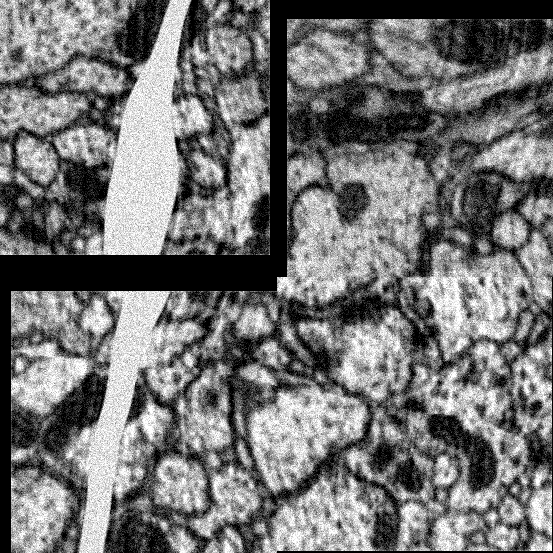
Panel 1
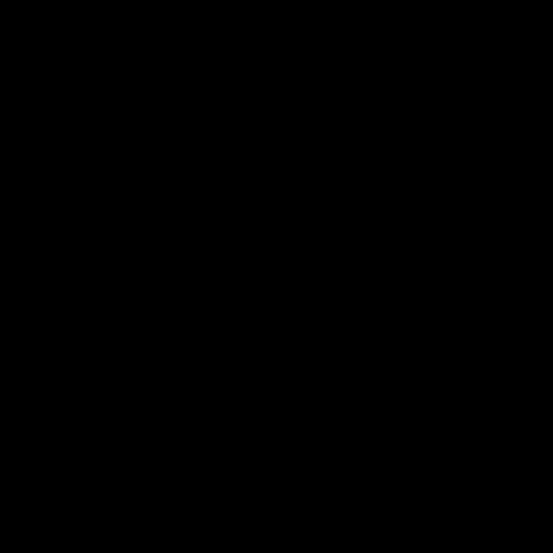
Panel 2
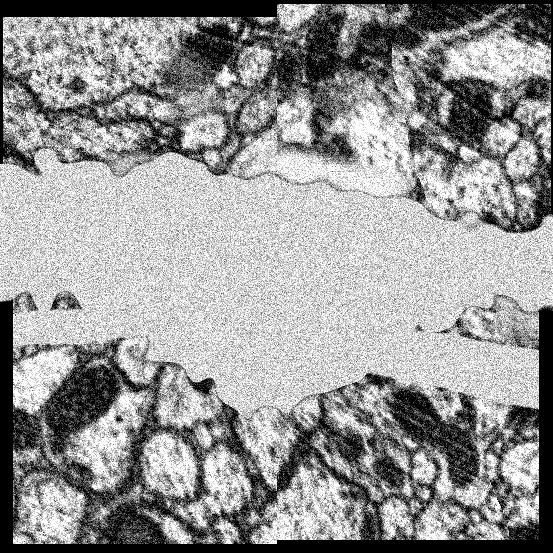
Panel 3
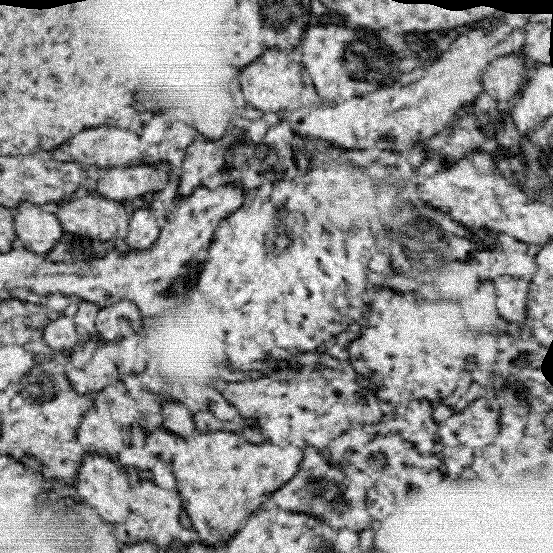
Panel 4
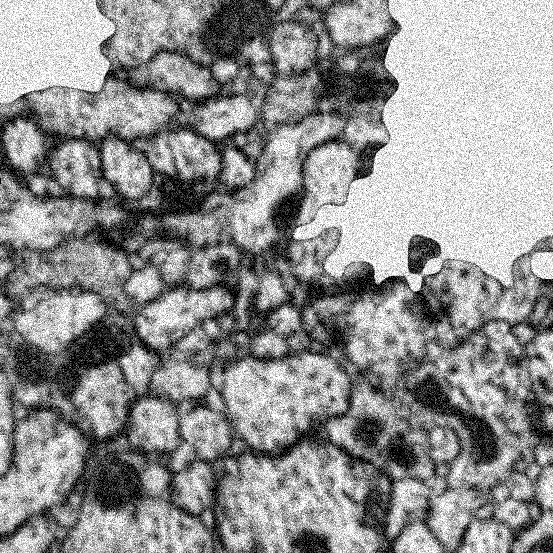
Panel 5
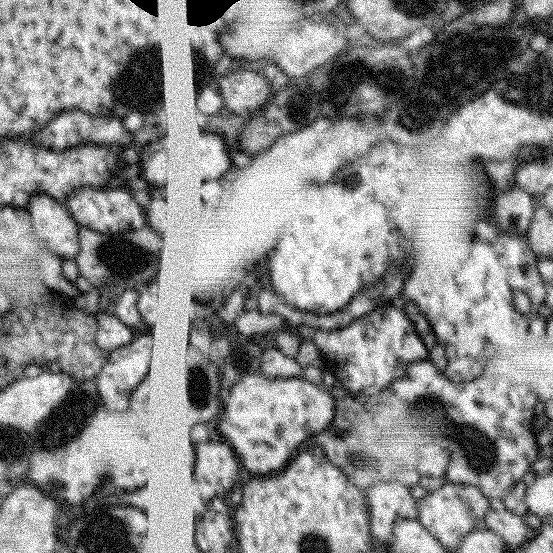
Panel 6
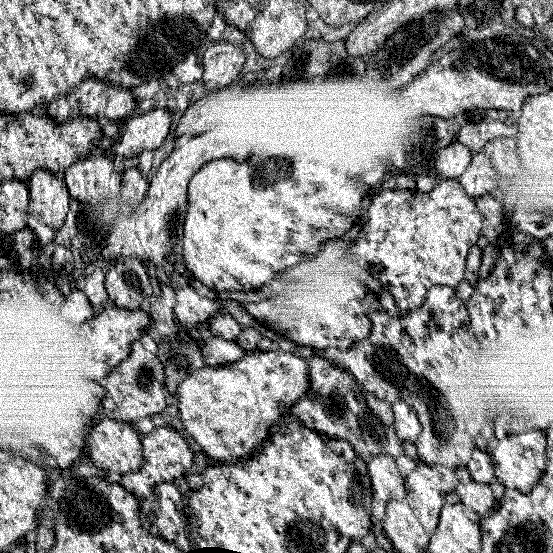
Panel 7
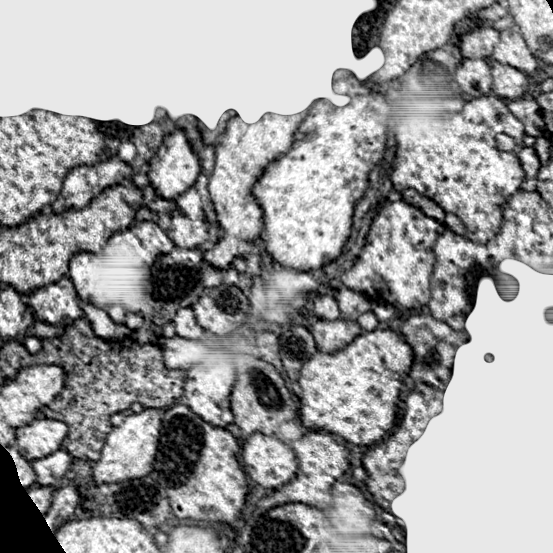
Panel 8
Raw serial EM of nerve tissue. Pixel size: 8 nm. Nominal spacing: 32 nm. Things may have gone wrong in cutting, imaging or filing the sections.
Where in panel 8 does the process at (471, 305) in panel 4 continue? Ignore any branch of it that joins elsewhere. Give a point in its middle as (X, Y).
(510, 84)

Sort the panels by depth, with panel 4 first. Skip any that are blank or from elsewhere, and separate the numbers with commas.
4, 5, 1, 7, 3, 6, 8

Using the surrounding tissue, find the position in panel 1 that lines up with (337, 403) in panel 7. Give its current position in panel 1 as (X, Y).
(382, 455)

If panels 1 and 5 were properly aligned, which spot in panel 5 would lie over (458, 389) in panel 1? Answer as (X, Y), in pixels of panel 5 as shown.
(473, 367)

